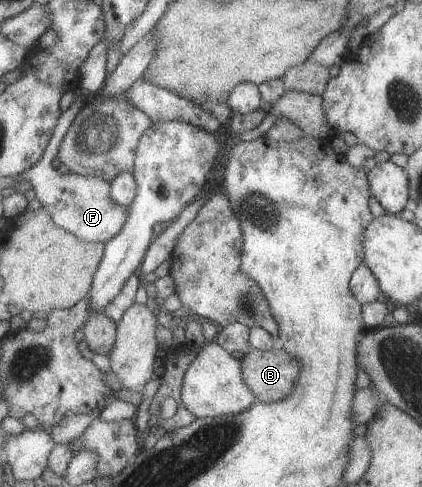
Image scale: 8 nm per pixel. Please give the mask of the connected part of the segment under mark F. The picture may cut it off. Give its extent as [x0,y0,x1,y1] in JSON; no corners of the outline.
[21,90,128,243]

